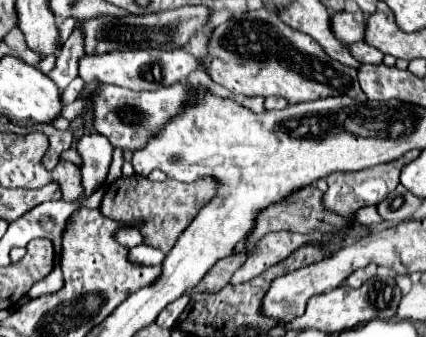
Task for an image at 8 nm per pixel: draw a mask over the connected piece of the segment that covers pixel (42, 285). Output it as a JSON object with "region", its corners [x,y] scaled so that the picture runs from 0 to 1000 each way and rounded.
{"region":[[[129,789],[124,807],[115,819],[106,819],[101,831],[92,831],[73,861],[68,861],[68,884],[92,884],[92,878],[106,878],[106,872],[124,872],[134,861],[148,855],[148,813],[143,813],[143,795]]]}

